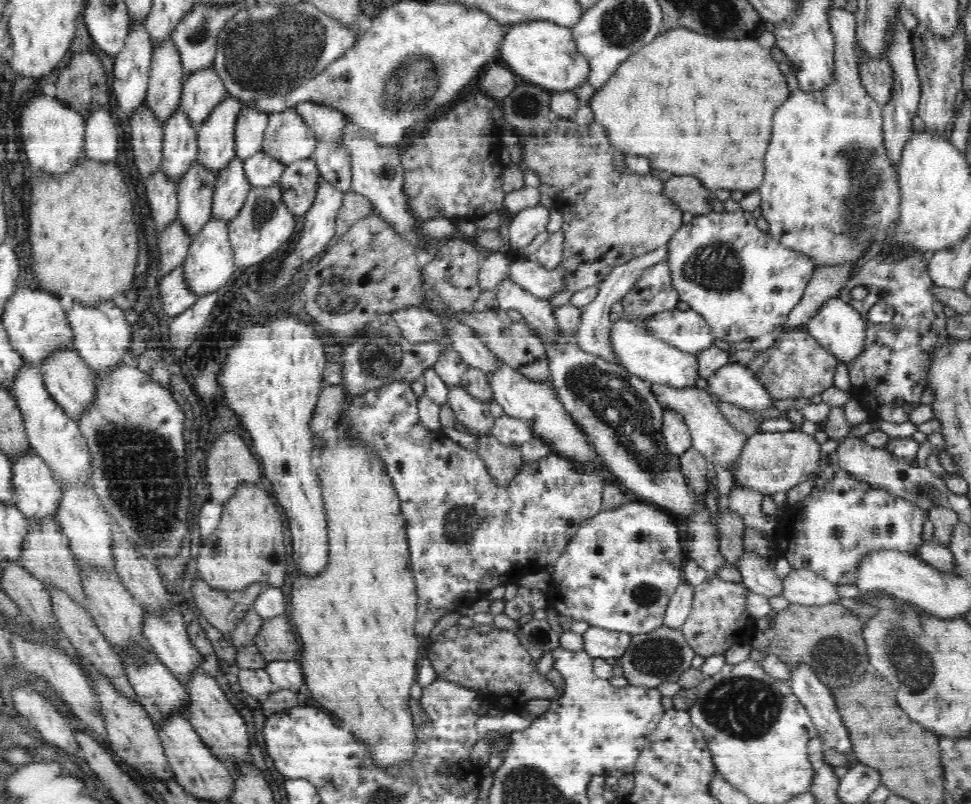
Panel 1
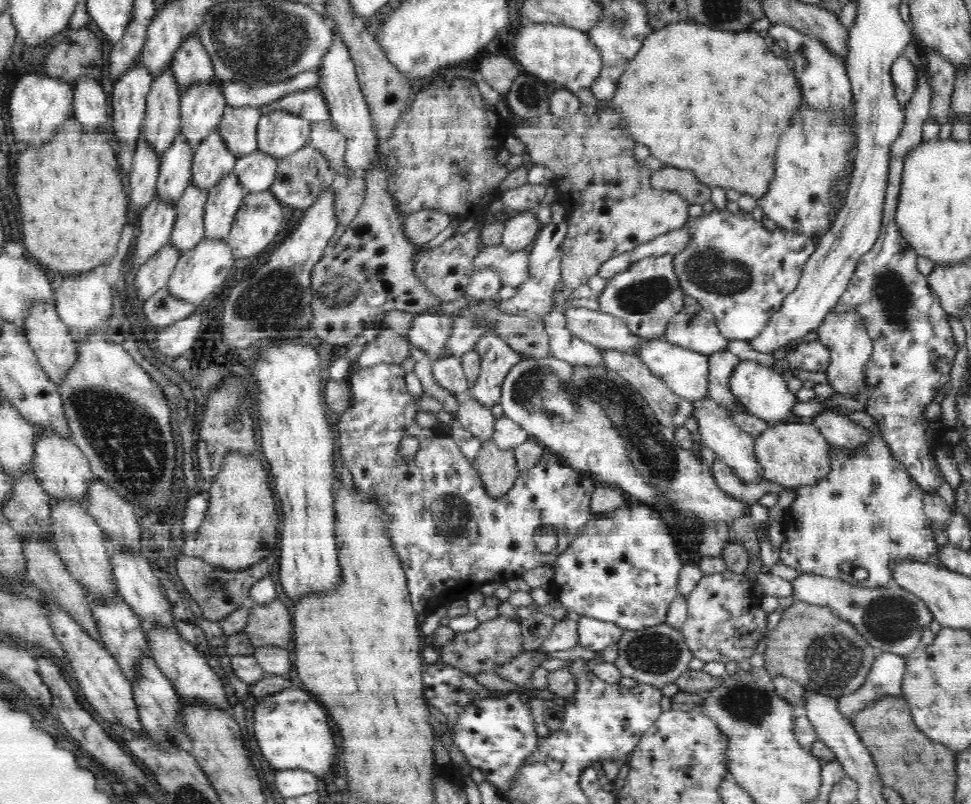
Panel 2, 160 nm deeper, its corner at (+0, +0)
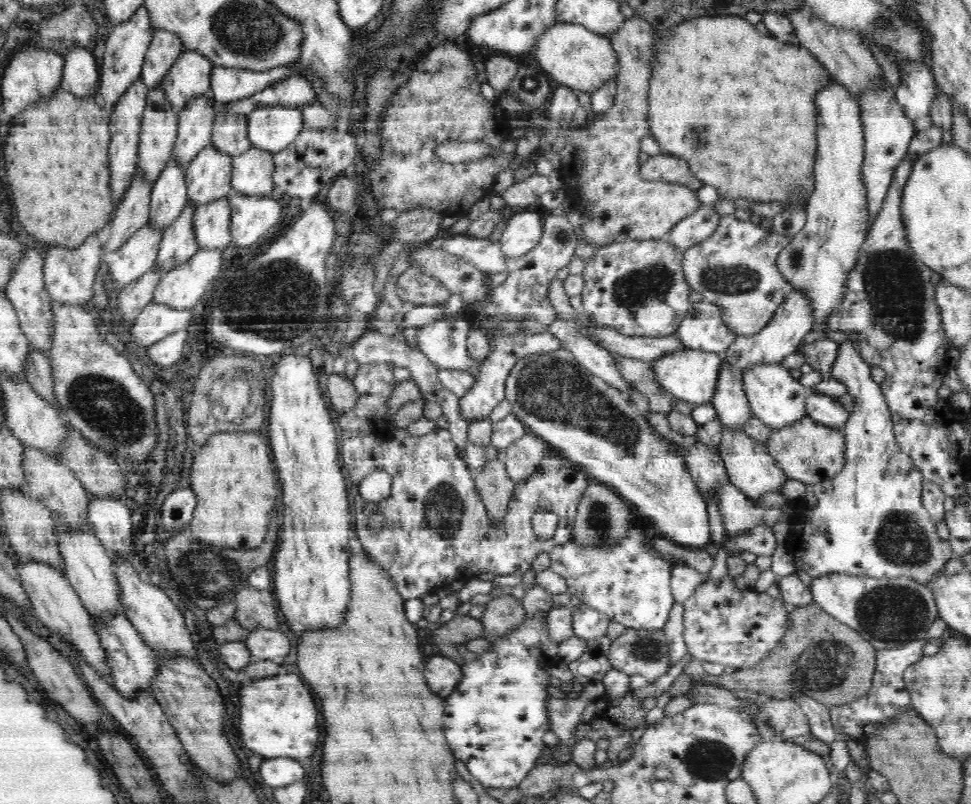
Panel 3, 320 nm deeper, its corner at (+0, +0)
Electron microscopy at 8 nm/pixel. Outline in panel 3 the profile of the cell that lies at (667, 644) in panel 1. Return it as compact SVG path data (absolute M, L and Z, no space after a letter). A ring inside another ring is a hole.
M625 628L610 645L611 666L628 676L644 676L653 683L672 668L662 630Z

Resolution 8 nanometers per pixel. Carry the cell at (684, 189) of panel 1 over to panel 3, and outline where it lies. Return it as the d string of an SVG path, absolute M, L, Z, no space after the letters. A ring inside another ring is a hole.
M666 154L649 156L645 162L641 162L640 177L649 182L682 184L694 191L705 185L693 176L685 160Z

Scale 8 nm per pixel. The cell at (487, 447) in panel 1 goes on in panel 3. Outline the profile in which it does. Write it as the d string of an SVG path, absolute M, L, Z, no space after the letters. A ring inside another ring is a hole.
M498 457L486 462L474 477L476 490L487 508L487 515L492 520L502 520L510 509L516 488L515 482L507 474L504 460Z

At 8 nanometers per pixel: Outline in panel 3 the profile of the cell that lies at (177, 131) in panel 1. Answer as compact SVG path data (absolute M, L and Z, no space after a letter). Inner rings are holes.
M175 156L168 160L164 171L153 183L149 225L154 228L168 228L184 211L187 203L185 168L179 166Z

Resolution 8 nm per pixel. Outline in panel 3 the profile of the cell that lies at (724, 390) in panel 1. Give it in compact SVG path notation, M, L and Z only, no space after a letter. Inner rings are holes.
M781 363L756 364L743 372L744 389L750 401L752 416L759 418L773 429L786 428L797 420L806 417L805 400L808 388L790 375Z

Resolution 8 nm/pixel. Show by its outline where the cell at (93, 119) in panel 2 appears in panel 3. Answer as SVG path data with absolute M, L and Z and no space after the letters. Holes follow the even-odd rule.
M74 45L63 56L62 88L81 99L82 97L97 97L100 72L93 53Z

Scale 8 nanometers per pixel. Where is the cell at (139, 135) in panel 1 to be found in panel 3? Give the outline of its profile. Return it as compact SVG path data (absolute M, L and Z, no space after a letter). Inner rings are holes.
M137 168L135 178L132 180L130 187L131 188L119 202L119 206L116 208L114 220L110 220L108 226L110 238L108 238L108 242L106 242L104 248L106 254L120 249L132 236L134 236L134 234L136 234L138 229L144 228L149 222L153 184L146 183L142 171L140 171L140 168Z

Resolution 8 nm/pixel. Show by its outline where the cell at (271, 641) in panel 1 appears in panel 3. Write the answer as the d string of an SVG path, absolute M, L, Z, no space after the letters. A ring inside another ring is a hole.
M246 586L235 594L234 601L234 618L248 632L280 626L276 614L276 599L272 591Z

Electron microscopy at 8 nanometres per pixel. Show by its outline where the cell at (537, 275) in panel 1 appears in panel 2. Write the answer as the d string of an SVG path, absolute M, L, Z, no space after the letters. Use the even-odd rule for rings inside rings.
M504 246L481 247L473 258L474 273L493 268L502 284L517 288L528 278L528 250L511 252Z

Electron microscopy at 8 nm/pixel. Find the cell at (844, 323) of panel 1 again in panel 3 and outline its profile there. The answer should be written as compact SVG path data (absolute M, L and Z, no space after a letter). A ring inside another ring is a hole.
M851 340L840 343L836 362L834 362L834 366L832 366L829 375L836 377L838 381L842 381L846 392L850 393L850 395L854 397L854 401L856 401L854 410L849 414L850 420L848 420L848 424L842 428L842 433L844 433L844 439L846 439L847 445L845 449L846 461L844 468L841 468L840 472L837 472L832 478L825 478L822 482L815 485L807 485L805 495L802 497L806 500L803 516L797 518L793 512L790 512L787 516L792 525L789 536L784 543L784 547L787 549L788 554L792 555L795 567L804 570L804 572L812 576L812 578L834 574L865 576L872 579L898 579L900 577L908 577L920 584L928 586L929 578L938 575L940 572L944 572L944 565L950 558L955 557L955 554L952 551L952 547L950 547L949 539L942 539L938 536L936 533L936 530L938 530L938 528L936 528L937 522L931 519L929 512L924 508L923 497L921 496L921 486L924 478L922 473L916 469L916 465L914 465L912 459L899 448L893 429L893 416L890 414L887 401L882 394L880 385L876 383L870 375L870 367L871 366L867 362L864 362L864 359L859 355L859 352L855 349L855 345Z

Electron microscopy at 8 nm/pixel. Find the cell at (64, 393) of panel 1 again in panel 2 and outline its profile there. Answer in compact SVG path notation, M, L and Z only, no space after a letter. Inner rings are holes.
M32 306L28 310L28 318L26 318L27 330L23 333L27 336L27 341L32 347L32 351L37 356L39 365L44 369L48 378L53 383L60 384L64 375L71 370L74 361L79 353L78 345L72 340L71 333L60 319L60 316L54 310L54 306Z

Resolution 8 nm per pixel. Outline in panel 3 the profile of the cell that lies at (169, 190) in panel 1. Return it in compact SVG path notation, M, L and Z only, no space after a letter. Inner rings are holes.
M149 223L136 231L120 249L104 256L108 262L108 274L112 276L112 286L126 286L153 268L164 228L154 228Z

